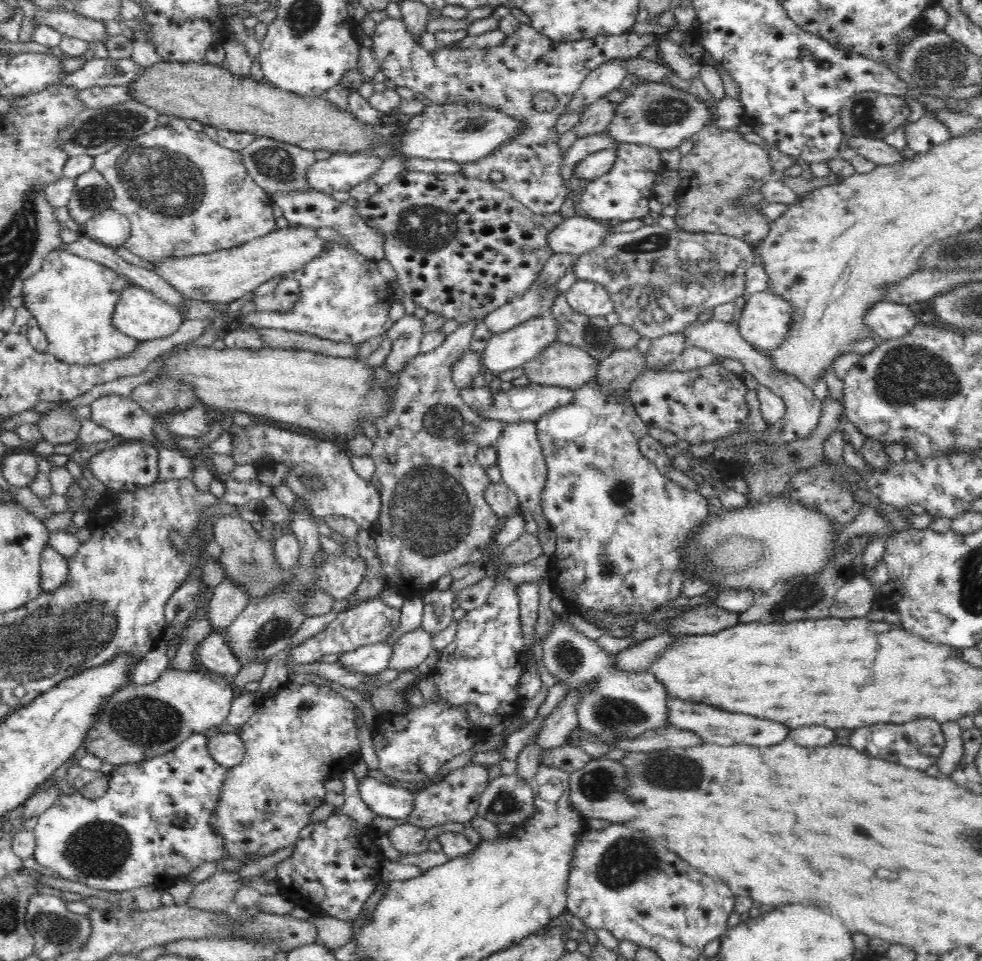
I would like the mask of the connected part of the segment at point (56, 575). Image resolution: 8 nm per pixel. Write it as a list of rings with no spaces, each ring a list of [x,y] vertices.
[[[48,544],[41,560],[40,582],[44,592],[50,593],[60,589],[65,584],[68,573],[68,559]]]

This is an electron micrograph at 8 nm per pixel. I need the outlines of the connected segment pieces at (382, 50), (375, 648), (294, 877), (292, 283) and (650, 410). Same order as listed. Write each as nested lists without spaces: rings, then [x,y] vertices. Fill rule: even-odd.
[[[388,18],[375,27],[372,50],[384,76],[390,78],[395,86],[420,92],[436,105],[445,106],[460,104],[460,102],[476,102],[476,105],[492,107],[492,109],[521,122],[519,135],[516,135],[507,143],[502,143],[488,156],[460,164],[461,172],[468,178],[478,178],[484,182],[492,183],[496,188],[513,193],[513,196],[522,204],[528,206],[532,212],[543,216],[550,214],[550,212],[559,212],[564,200],[570,194],[570,188],[561,175],[561,162],[567,150],[561,151],[558,147],[561,134],[556,132],[556,121],[562,114],[566,113],[566,108],[568,108],[573,94],[593,70],[601,67],[608,60],[612,60],[612,58],[634,59],[657,41],[658,35],[636,34],[629,31],[624,32],[624,34],[616,34],[616,36],[596,36],[596,38],[574,42],[553,42],[550,38],[539,34],[530,23],[522,23],[518,26],[517,32],[514,32],[512,37],[508,37],[502,46],[491,48],[451,48],[451,46],[446,46],[438,47],[437,51],[431,54],[426,52],[418,41],[408,33],[406,25],[401,19]],[[538,92],[551,92],[556,96],[558,104],[552,112],[538,112],[533,108],[534,94],[538,94]],[[492,170],[502,172],[504,180],[493,181],[490,179]]]
[[[386,640],[343,653],[339,663],[356,674],[378,674],[387,668],[391,657],[391,646]]]
[[[333,813],[326,820],[319,823],[308,823],[299,834],[299,839],[295,842],[295,847],[293,848],[291,856],[284,859],[281,863],[278,863],[275,867],[277,872],[277,878],[275,886],[277,887],[277,892],[280,895],[284,895],[288,900],[295,903],[297,907],[305,907],[306,909],[313,910],[314,912],[324,910],[330,916],[336,917],[338,919],[356,919],[364,910],[365,902],[370,898],[370,895],[374,892],[376,884],[381,881],[381,868],[382,868],[382,858],[385,858],[384,853],[378,845],[376,845],[376,839],[379,833],[376,829],[372,827],[370,823],[363,824],[354,820],[350,816],[344,814]]]
[[[293,275],[284,277],[278,286],[267,295],[254,296],[256,311],[287,313],[299,301],[300,285]]]
[[[722,363],[706,365],[702,368],[686,369],[680,371],[642,371],[628,388],[628,395],[634,409],[640,418],[650,427],[668,429],[674,432],[679,439],[684,439],[689,444],[704,444],[717,439],[725,438],[739,432],[746,426],[748,407],[746,407],[746,392],[743,377],[727,370]]]

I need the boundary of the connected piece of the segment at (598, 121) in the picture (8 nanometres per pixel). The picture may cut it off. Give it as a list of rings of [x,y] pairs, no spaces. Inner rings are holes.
[[[633,84],[628,89],[616,88],[616,90],[598,98],[585,110],[581,120],[572,128],[576,132],[577,138],[584,138],[584,136],[590,136],[590,134],[600,134],[600,132],[607,130],[616,110],[618,110],[618,106],[626,100],[625,98],[634,87]]]

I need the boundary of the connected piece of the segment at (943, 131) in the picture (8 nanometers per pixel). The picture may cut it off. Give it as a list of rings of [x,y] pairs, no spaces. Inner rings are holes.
[[[925,114],[920,120],[908,123],[904,127],[908,148],[916,153],[925,153],[938,144],[944,144],[952,138],[950,131],[936,119],[936,114]]]

